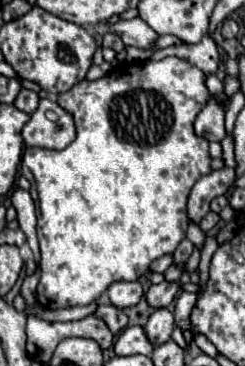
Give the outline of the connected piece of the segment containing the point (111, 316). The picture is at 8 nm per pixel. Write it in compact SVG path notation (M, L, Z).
M106 295L100 297L100 305L98 305L98 309L96 309L96 315L106 321L106 325L110 327L112 333L120 333L120 331L128 325L126 313L124 313L122 309L114 307L114 305L108 301Z

